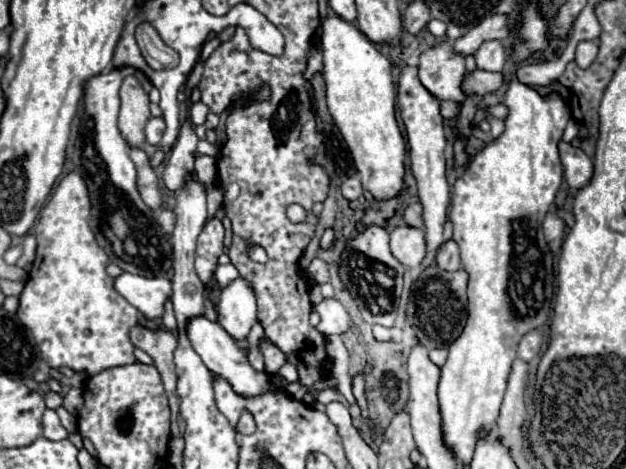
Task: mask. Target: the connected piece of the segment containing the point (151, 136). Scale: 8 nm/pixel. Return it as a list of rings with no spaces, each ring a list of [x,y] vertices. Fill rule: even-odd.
[[[150,118],[146,124],[146,140],[150,144],[158,146],[162,140],[162,134],[164,134],[164,120],[162,118]]]

